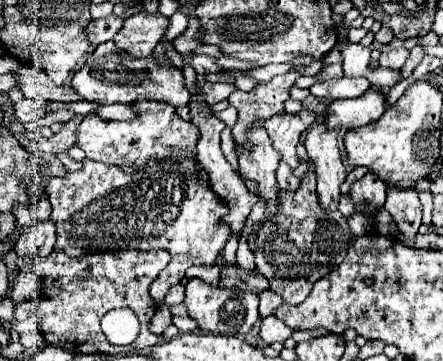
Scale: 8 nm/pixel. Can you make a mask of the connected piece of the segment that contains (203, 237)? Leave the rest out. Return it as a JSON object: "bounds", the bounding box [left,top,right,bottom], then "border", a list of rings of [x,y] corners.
{"bounds":[47,148,229,304],"border":[[[181,148],[171,152],[171,160],[153,162],[147,160],[147,166],[137,174],[125,174],[119,166],[107,166],[85,158],[83,168],[77,172],[67,172],[63,178],[49,176],[47,192],[51,202],[51,218],[57,224],[57,244],[55,248],[67,250],[67,254],[83,254],[91,250],[123,250],[123,248],[165,248],[171,252],[169,266],[155,278],[151,284],[151,296],[155,302],[163,304],[163,298],[171,286],[181,282],[185,270],[193,264],[215,264],[219,252],[223,250],[229,238],[229,226],[221,222],[221,216],[229,212],[227,202],[223,202],[207,182],[197,178],[199,162],[195,154],[183,154]]]}

